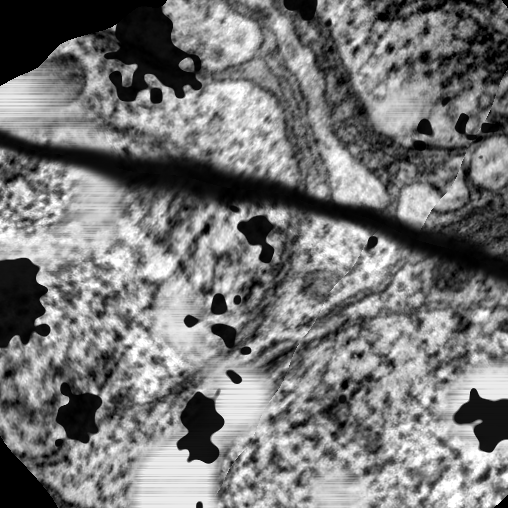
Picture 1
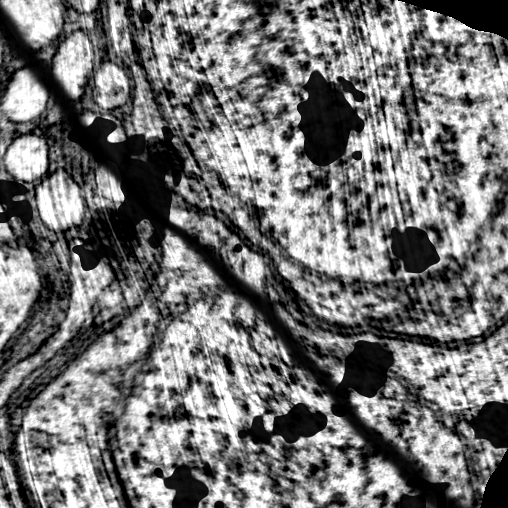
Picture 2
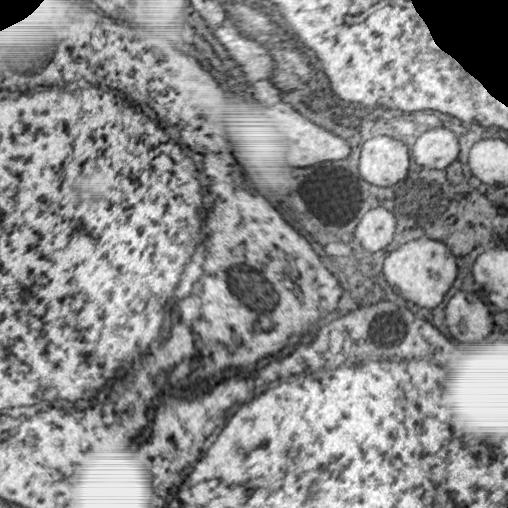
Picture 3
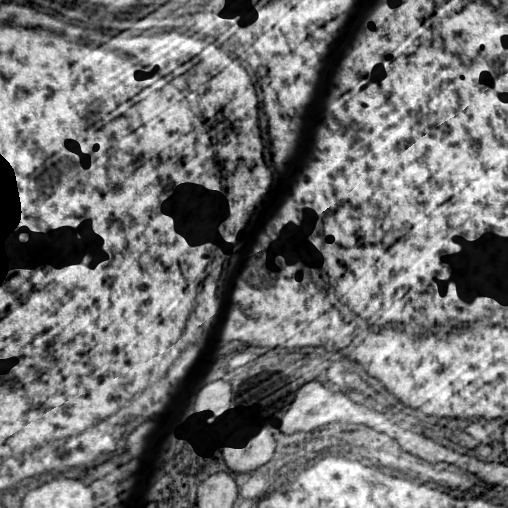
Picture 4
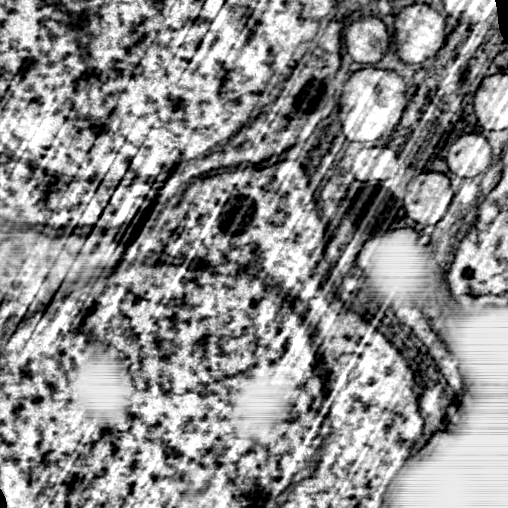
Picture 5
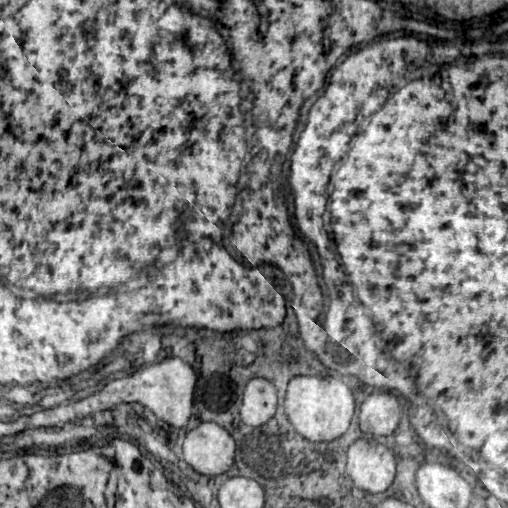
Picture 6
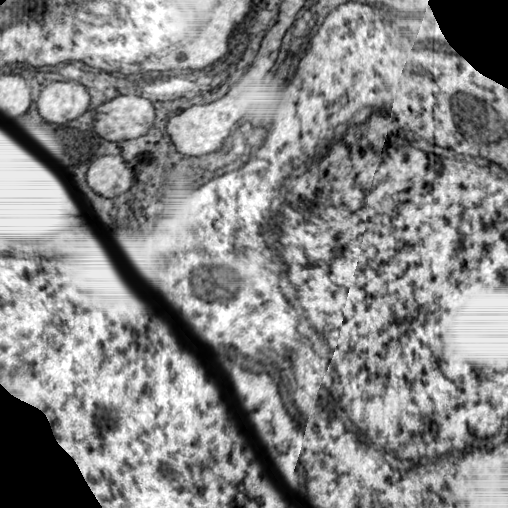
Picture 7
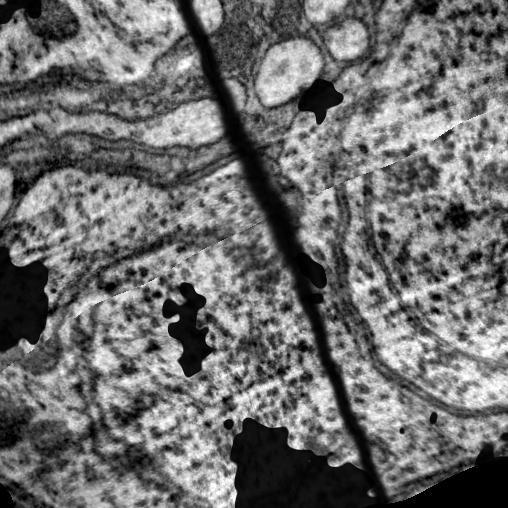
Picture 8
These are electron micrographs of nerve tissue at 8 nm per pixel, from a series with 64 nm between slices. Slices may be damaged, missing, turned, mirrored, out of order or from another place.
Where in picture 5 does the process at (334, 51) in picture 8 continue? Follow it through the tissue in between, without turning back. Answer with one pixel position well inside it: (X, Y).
(367, 42)

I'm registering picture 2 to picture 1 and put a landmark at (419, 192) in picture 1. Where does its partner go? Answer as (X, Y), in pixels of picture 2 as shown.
(46, 209)

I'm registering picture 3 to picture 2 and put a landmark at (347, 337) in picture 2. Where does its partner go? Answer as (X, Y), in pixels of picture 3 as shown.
(150, 414)

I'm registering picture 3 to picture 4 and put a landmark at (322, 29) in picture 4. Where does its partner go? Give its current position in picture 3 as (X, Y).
(5, 454)

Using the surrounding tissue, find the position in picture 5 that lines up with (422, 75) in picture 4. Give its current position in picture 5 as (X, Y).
(66, 446)

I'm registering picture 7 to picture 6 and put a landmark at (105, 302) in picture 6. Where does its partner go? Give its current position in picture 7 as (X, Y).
(289, 156)

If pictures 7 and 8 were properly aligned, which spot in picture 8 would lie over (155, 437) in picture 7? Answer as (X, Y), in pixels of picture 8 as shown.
(501, 216)

